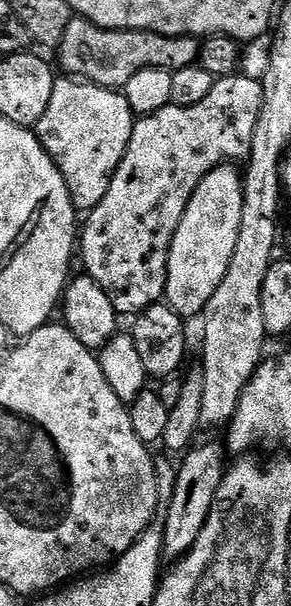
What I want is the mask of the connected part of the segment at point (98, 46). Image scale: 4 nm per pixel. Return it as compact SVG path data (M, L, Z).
M75 17L68 24L68 32L64 32L64 40L56 47L58 54L57 65L62 65L61 73L75 80L91 82L109 90L121 91L144 68L160 68L161 70L175 71L195 65L202 56L202 42L193 34L171 36L169 34L151 34L149 30L105 30L86 18Z

